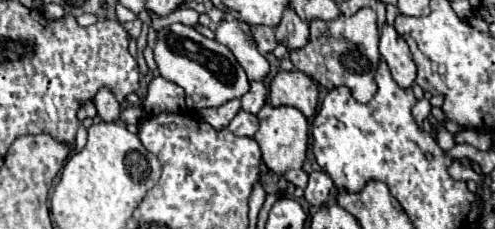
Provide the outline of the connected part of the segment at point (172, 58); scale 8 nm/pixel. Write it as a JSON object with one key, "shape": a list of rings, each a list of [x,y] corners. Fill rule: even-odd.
{"shape":[[[172,23],[156,33],[154,59],[164,79],[178,83],[186,91],[188,109],[200,111],[204,107],[218,107],[230,99],[240,99],[248,91],[248,79],[240,63],[218,41],[206,39],[194,27]]]}

